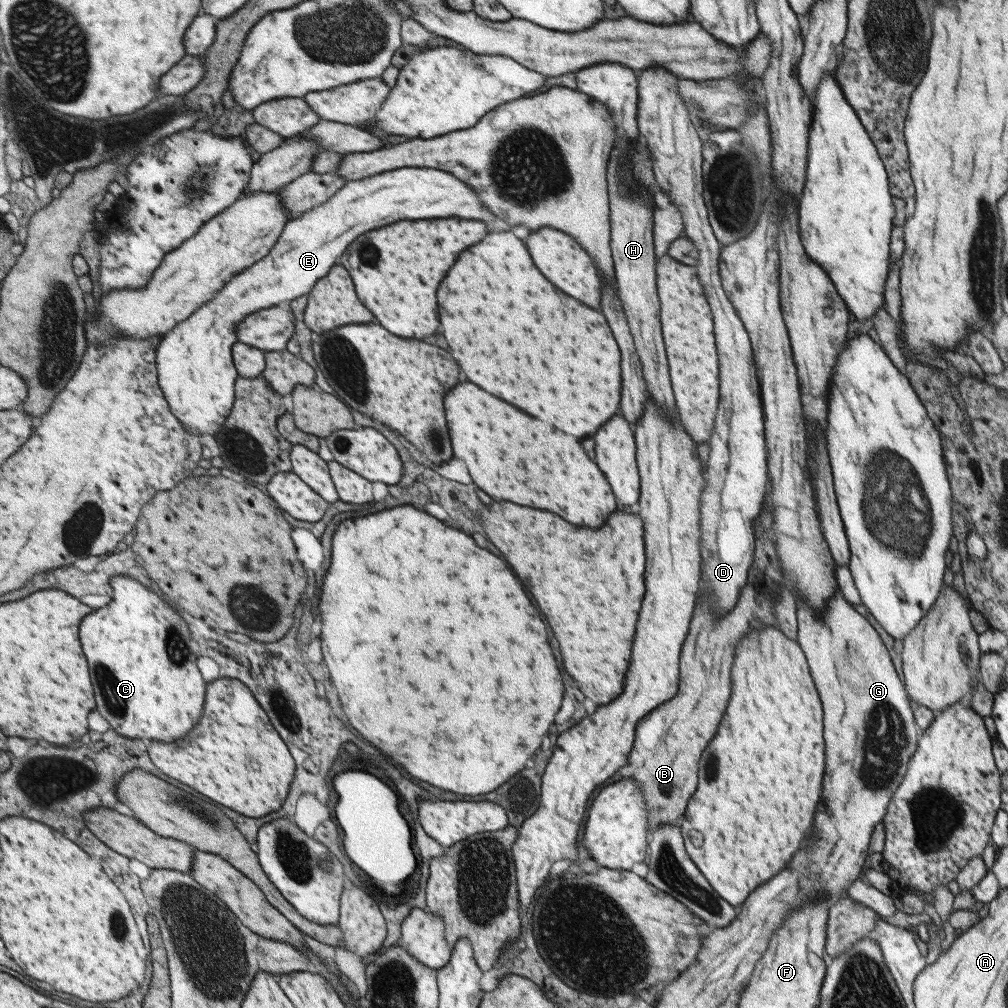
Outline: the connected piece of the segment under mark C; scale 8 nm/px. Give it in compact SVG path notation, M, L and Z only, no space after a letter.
M125 576L113 578L112 583L112 604L89 614L81 624L81 642L89 656L93 680L97 680L97 710L121 736L175 742L189 734L203 716L208 684L197 666L201 646L191 638L185 616L179 616L159 592L153 593L145 584Z

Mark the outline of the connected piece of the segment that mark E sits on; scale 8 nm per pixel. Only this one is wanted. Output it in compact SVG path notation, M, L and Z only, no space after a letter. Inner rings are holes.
M395 168L391 172L375 174L369 178L346 180L345 186L339 189L327 204L321 204L303 213L303 216L299 215L297 219L291 219L285 225L281 238L269 255L257 261L252 267L247 267L245 271L237 273L229 283L225 283L221 292L209 299L209 303L205 303L189 319L177 324L173 331L162 337L157 348L157 368L161 388L173 413L180 417L189 431L197 435L208 433L215 436L223 429L223 423L233 411L233 403L237 399L236 384L239 372L234 362L232 347L239 341L237 326L247 316L261 309L277 306L285 300L295 300L299 296L311 294L313 287L329 274L337 264L337 260L345 254L345 246L353 242L359 234L391 224L395 220L445 218L445 216L461 216L461 218L493 222L493 214L489 214L479 204L477 196L461 180L457 180L457 176L453 178L451 174L433 168Z

